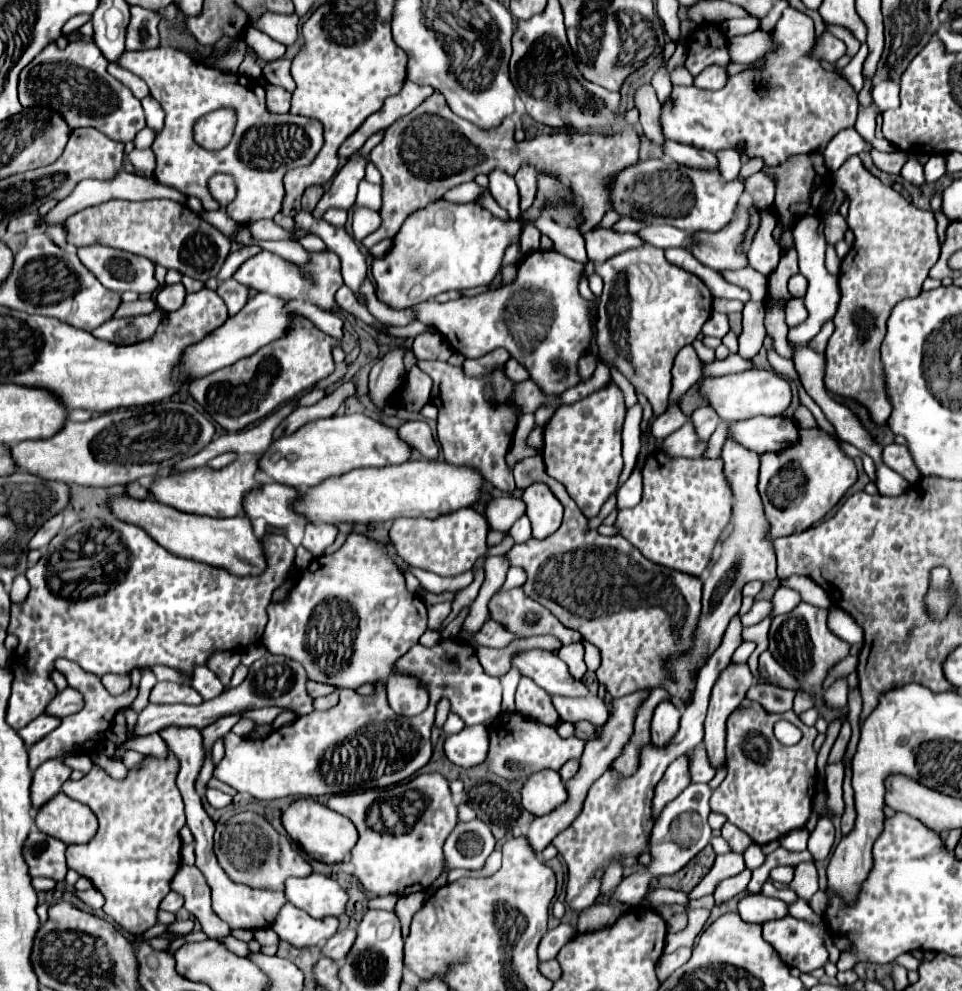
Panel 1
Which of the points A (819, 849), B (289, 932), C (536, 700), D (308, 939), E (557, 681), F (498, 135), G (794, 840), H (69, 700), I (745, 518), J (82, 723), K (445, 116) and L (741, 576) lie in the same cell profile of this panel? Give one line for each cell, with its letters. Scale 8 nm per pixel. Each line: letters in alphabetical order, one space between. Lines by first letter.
A
B D
C
E
F K
G
H
I L
J

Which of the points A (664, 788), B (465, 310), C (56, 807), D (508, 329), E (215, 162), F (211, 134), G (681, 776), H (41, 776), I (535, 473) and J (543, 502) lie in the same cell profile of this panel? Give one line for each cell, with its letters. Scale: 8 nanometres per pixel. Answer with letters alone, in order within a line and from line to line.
A G
B D
C
E
F
H
I
J

